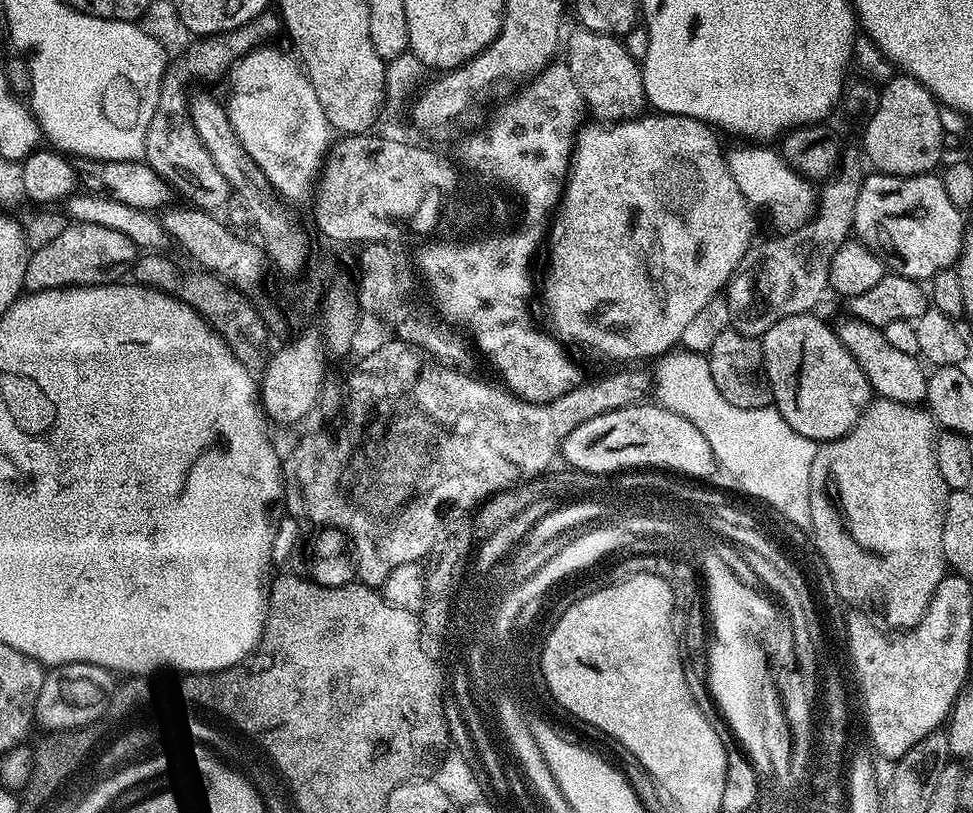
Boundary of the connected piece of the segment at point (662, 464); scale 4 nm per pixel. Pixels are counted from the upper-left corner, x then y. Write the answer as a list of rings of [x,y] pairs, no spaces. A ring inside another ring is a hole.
[[[656,402],[632,404],[629,408],[610,410],[582,422],[578,430],[570,430],[562,445],[562,460],[572,470],[595,474],[615,474],[621,470],[667,470],[688,478],[708,476],[717,467],[710,442],[693,424],[686,422]]]

